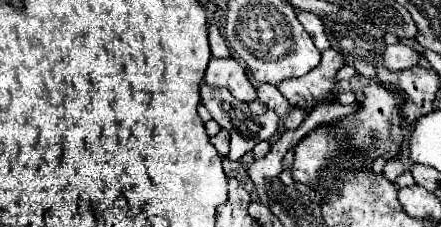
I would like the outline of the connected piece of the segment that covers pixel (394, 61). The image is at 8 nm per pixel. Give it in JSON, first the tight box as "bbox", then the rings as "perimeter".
{"bbox":[383,43,419,71],"perimeter":[[[403,43],[399,45],[387,45],[383,51],[383,65],[389,71],[403,71],[413,65],[417,65],[419,53],[413,47],[407,47]]]}

